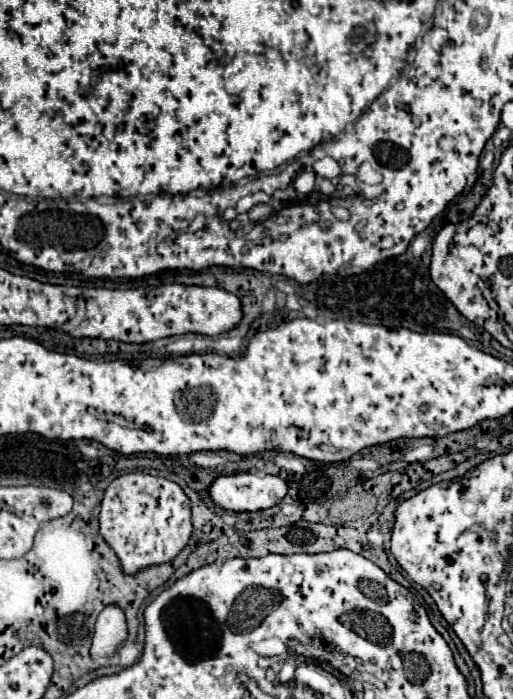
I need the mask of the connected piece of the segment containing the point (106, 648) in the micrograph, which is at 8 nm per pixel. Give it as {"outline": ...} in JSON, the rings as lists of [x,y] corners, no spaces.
{"outline":[[[105,607],[95,625],[90,653],[92,658],[111,655],[127,637],[125,615],[119,607]]]}

